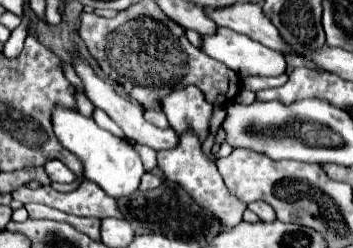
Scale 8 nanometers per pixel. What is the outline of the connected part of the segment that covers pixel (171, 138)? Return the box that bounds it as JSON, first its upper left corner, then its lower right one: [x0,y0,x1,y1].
[73,54,177,150]

